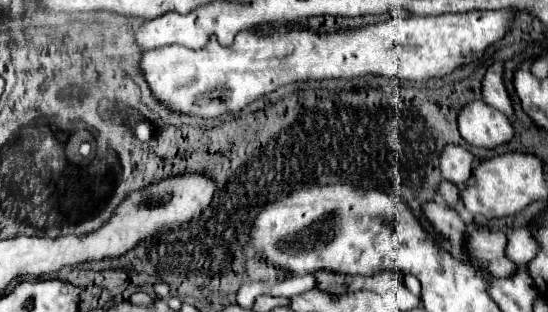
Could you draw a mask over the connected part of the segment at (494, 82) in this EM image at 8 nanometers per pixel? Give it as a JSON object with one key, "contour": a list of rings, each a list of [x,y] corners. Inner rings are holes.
{"contour":[[[496,62],[488,68],[484,82],[482,82],[482,96],[488,106],[504,112],[508,118],[514,116],[512,98],[508,94],[506,84],[504,84],[504,66],[500,62]]]}

